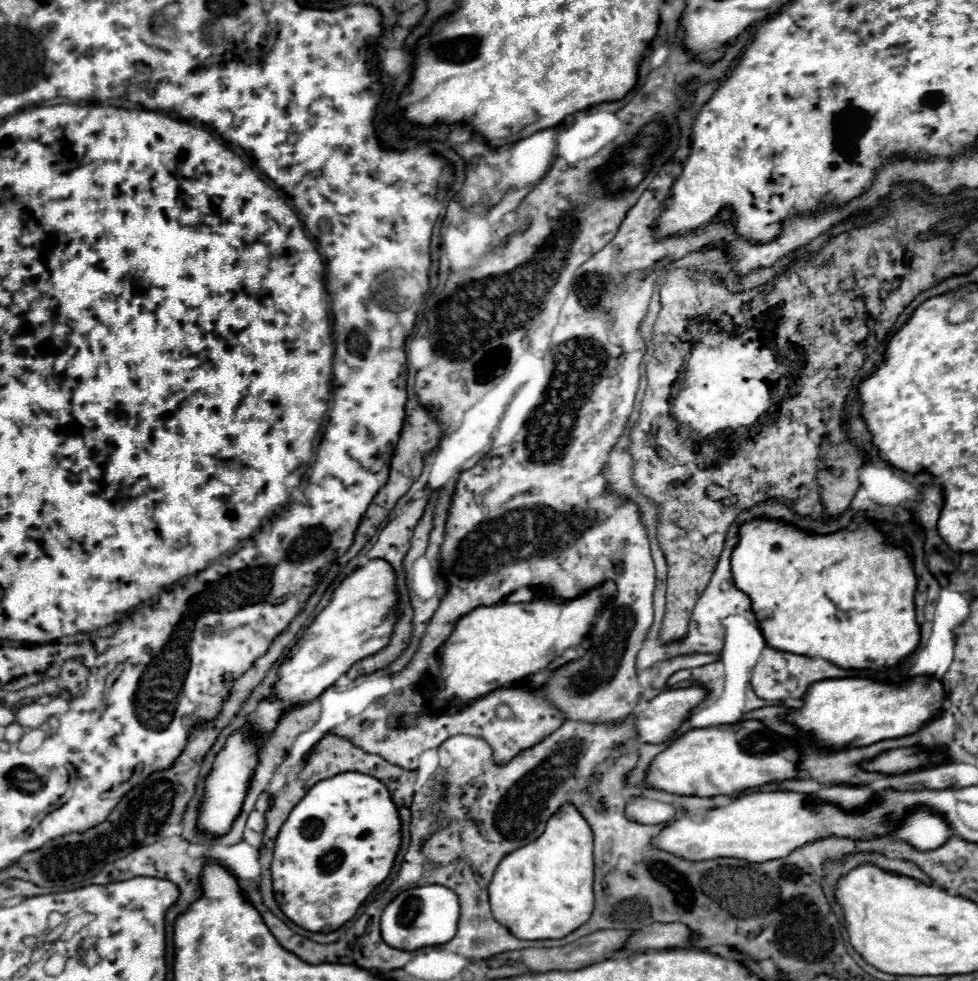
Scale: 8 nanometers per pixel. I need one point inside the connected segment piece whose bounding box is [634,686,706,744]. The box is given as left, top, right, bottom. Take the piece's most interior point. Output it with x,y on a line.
665,712

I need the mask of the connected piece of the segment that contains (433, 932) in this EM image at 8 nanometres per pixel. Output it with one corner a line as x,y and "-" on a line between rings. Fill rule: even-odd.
440,884
418,886
400,892
382,912
382,940
406,952
414,952
422,946
440,946
454,938
458,928
458,896

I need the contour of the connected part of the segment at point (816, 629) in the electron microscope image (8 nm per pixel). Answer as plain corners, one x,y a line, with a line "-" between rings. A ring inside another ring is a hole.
864,518
858,526
850,530
842,530
830,536
812,536
808,532
802,532
794,526
788,526
780,520
752,520
746,522
740,528
740,540
738,546
732,552
732,574
736,586
746,592
752,598
754,612
758,616
758,622
762,626
762,634
766,638
766,644
770,648
778,648
784,652
798,652
802,656
818,656
822,660
830,660
832,664
838,664
838,668
846,670
884,670
884,668
896,668
902,660
906,660
920,644
920,628
916,624
916,612
914,612
914,594
916,594
916,576
912,570
912,558
908,548
886,544
884,534
874,528
870,518

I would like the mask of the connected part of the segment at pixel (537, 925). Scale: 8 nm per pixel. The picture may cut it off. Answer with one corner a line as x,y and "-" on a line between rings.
566,804
534,842
506,854
488,886
494,918
522,940
564,938
580,928
594,906
592,830
582,814

